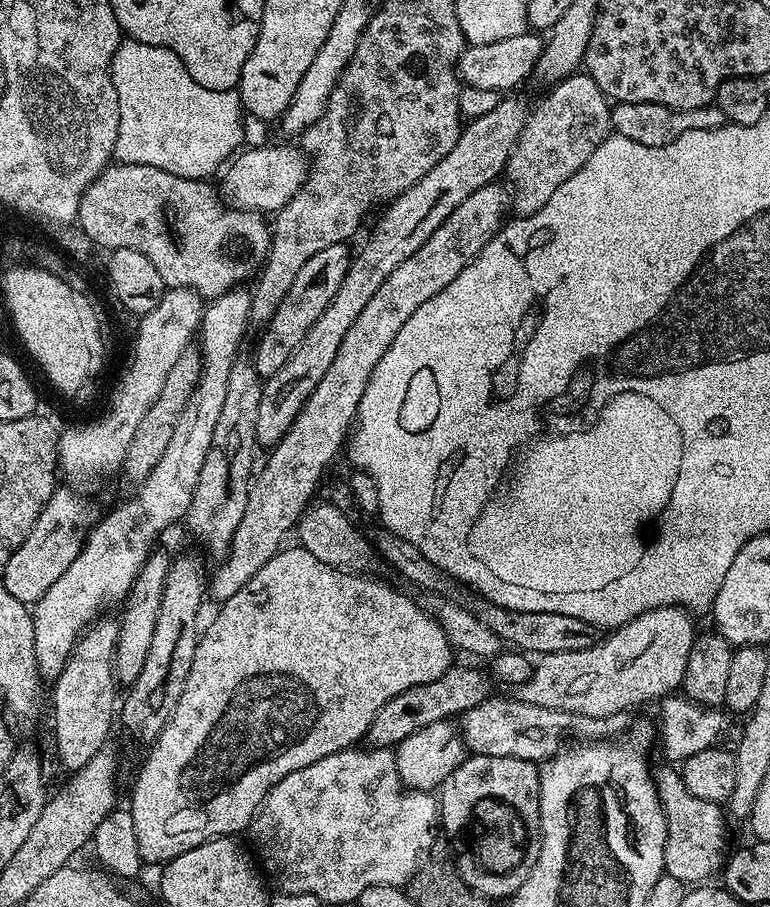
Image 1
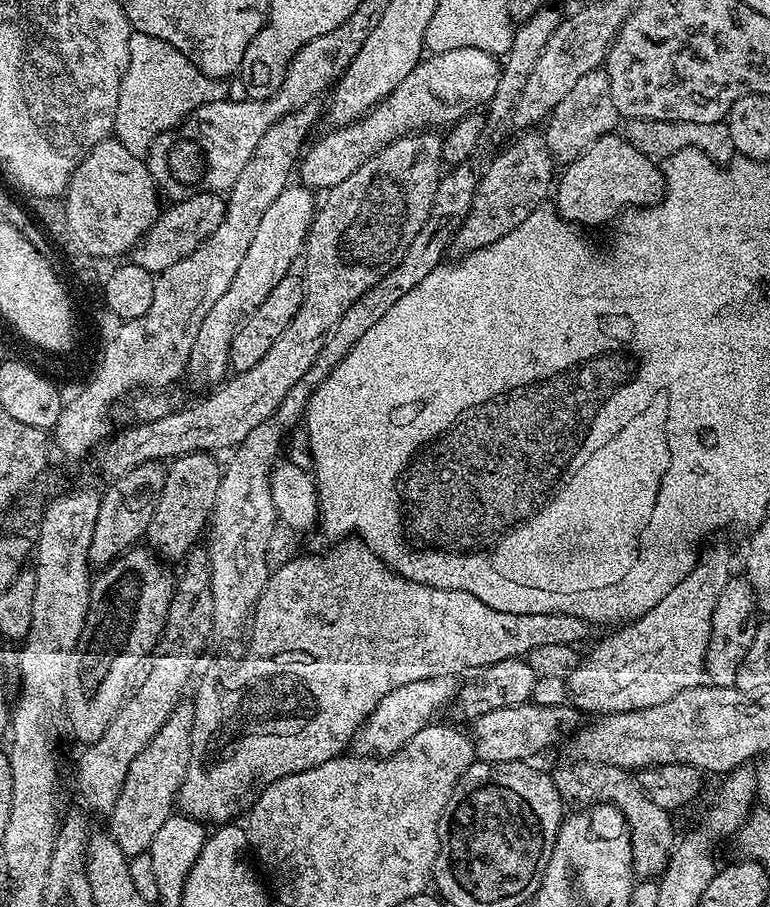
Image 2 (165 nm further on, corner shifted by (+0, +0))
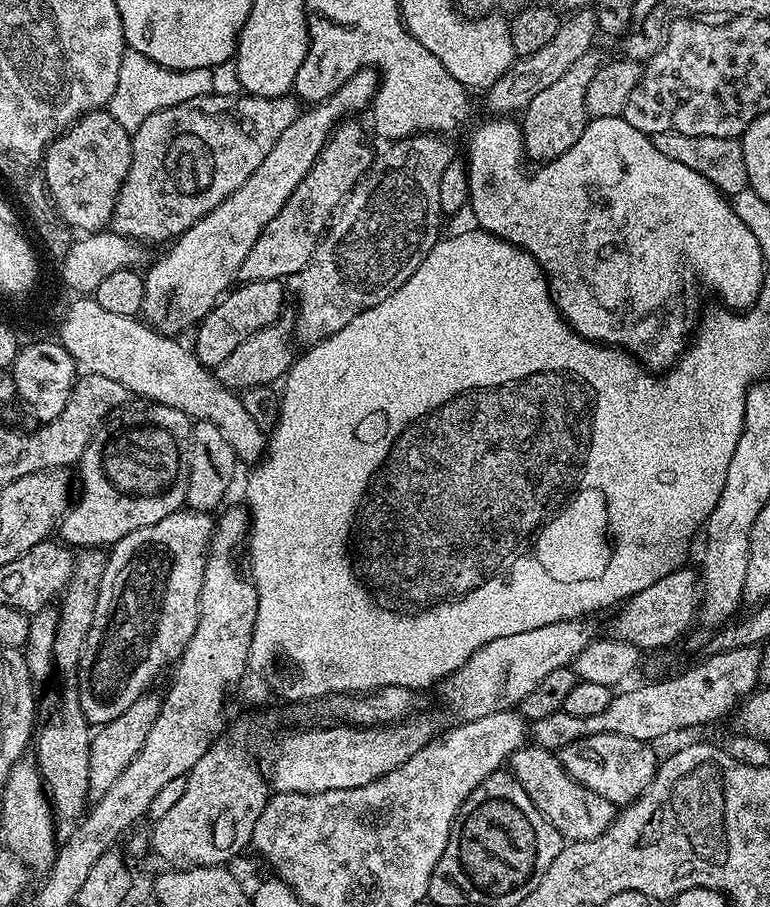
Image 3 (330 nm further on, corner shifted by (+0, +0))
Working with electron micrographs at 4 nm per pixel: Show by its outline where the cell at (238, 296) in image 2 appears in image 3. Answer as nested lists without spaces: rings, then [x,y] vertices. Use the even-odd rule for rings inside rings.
[[[348,118],[337,124],[302,182],[298,182],[298,190],[294,190],[294,194],[286,198],[286,206],[282,206],[282,210],[270,218],[266,230],[262,230],[258,242],[254,242],[254,250],[250,250],[250,254],[246,254],[246,262],[242,262],[239,275],[241,281],[284,282],[308,265],[334,213],[372,166],[372,144],[363,126],[354,121]]]

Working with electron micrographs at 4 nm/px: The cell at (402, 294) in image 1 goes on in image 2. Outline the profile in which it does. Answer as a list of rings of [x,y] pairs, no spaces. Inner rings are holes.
[[[525,131],[509,148],[502,148],[495,153],[497,156],[492,165],[480,172],[470,214],[466,214],[466,222],[462,222],[458,234],[452,239],[453,253],[467,254],[482,246],[490,246],[490,242],[498,242],[498,238],[510,234],[514,226],[526,222],[526,218],[530,218],[530,214],[534,214],[534,210],[541,207],[553,191],[554,161],[539,131]]]

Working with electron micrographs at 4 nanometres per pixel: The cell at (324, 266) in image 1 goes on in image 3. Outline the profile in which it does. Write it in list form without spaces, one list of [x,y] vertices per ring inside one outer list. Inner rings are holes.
[[[263,280],[262,282],[244,282],[233,287],[231,291],[220,297],[216,304],[200,321],[196,332],[194,351],[205,368],[215,370],[250,334],[258,334],[275,320],[281,319],[284,308],[285,285],[278,280]]]

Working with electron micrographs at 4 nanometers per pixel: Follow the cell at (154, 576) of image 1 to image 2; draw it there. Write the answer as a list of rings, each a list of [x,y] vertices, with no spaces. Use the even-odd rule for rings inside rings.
[[[191,452],[175,457],[167,465],[162,494],[158,494],[158,502],[154,506],[154,514],[150,514],[150,526],[146,533],[147,547],[161,557],[183,557],[192,551],[199,536],[201,539],[212,515],[222,471],[221,465],[216,465],[212,460],[215,459],[207,452]]]

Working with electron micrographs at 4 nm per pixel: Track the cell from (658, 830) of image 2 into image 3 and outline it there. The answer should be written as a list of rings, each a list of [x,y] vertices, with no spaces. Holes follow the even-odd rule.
[[[519,748],[510,757],[510,772],[516,777],[522,790],[530,794],[530,802],[538,806],[541,814],[560,831],[565,841],[598,838],[616,819],[617,805],[606,802],[602,794],[594,794],[594,790],[590,790],[585,784],[572,780],[570,774],[560,765],[559,755],[551,748]]]

